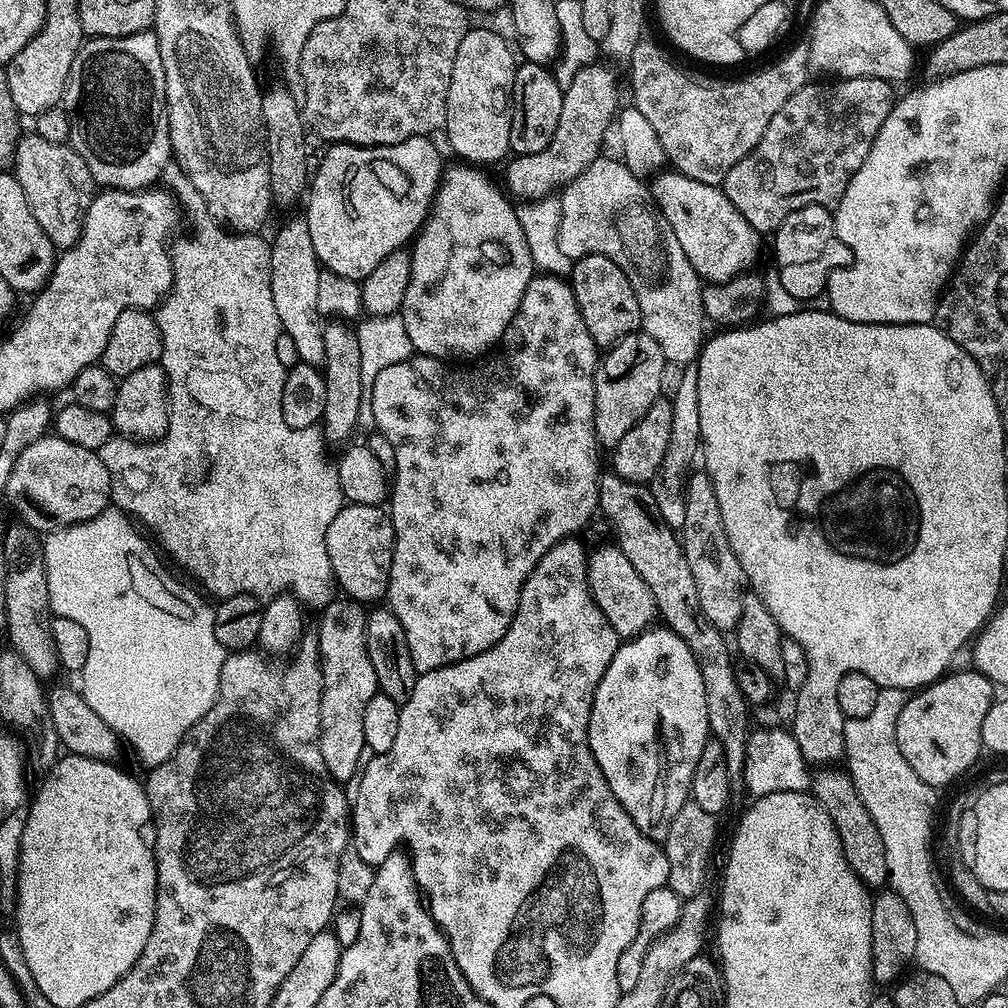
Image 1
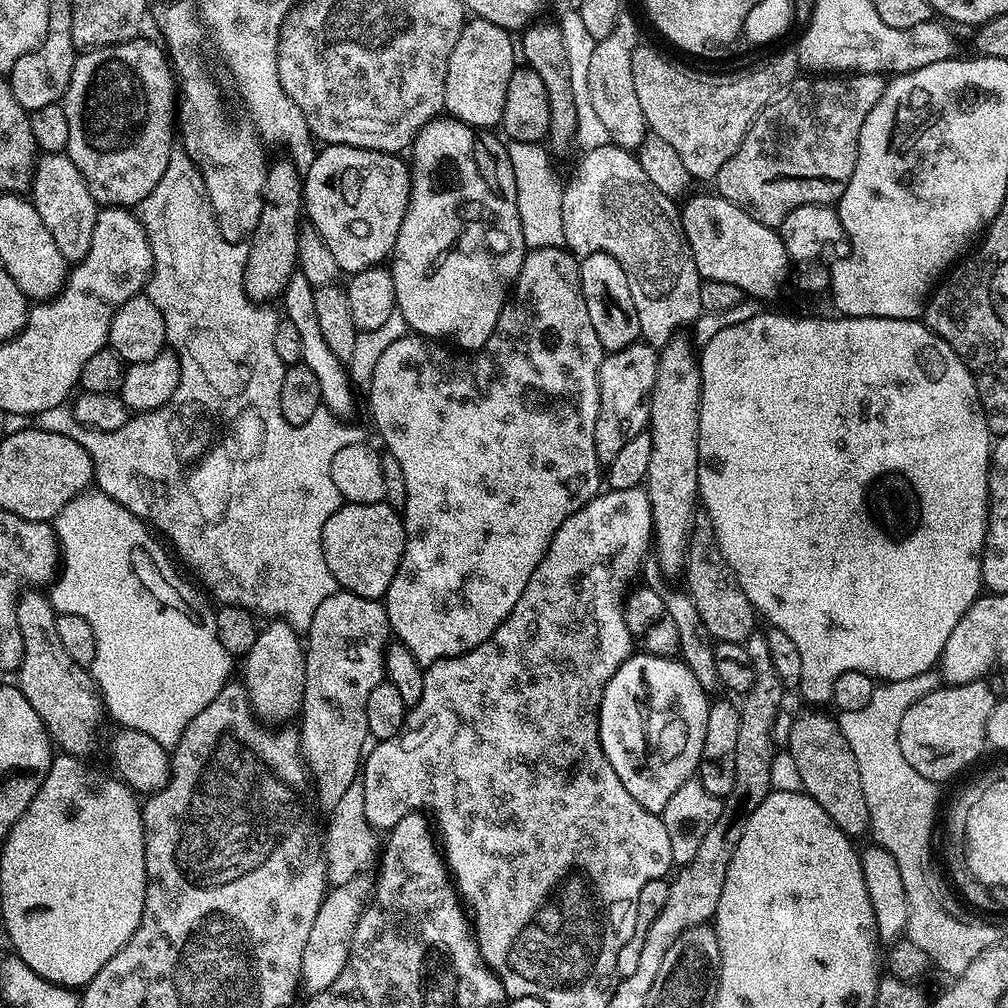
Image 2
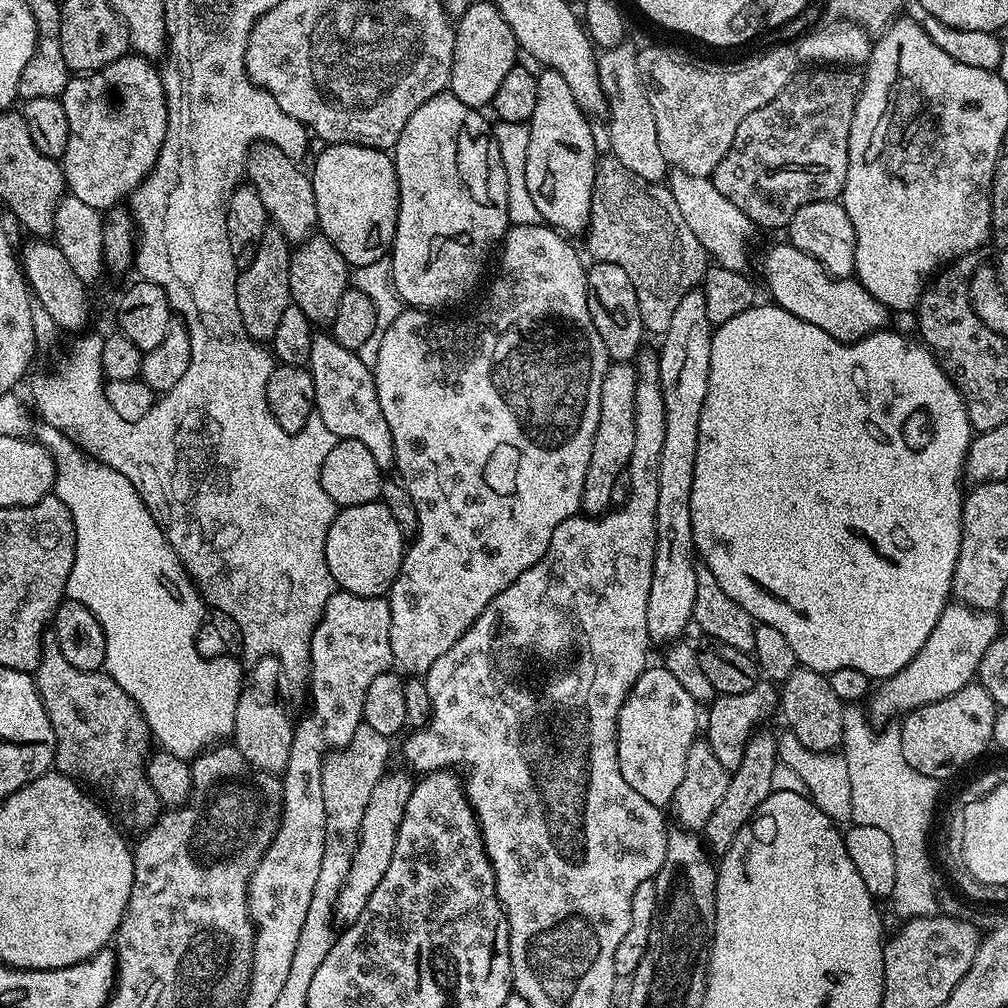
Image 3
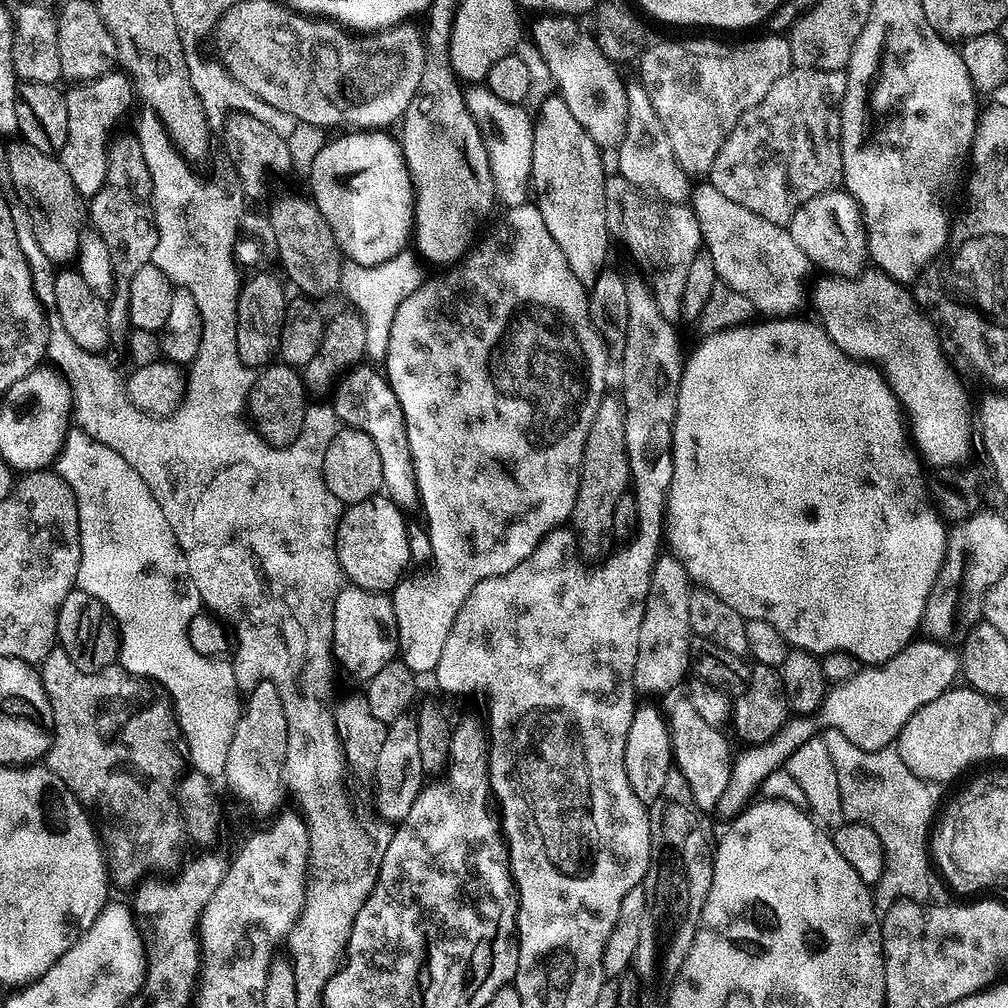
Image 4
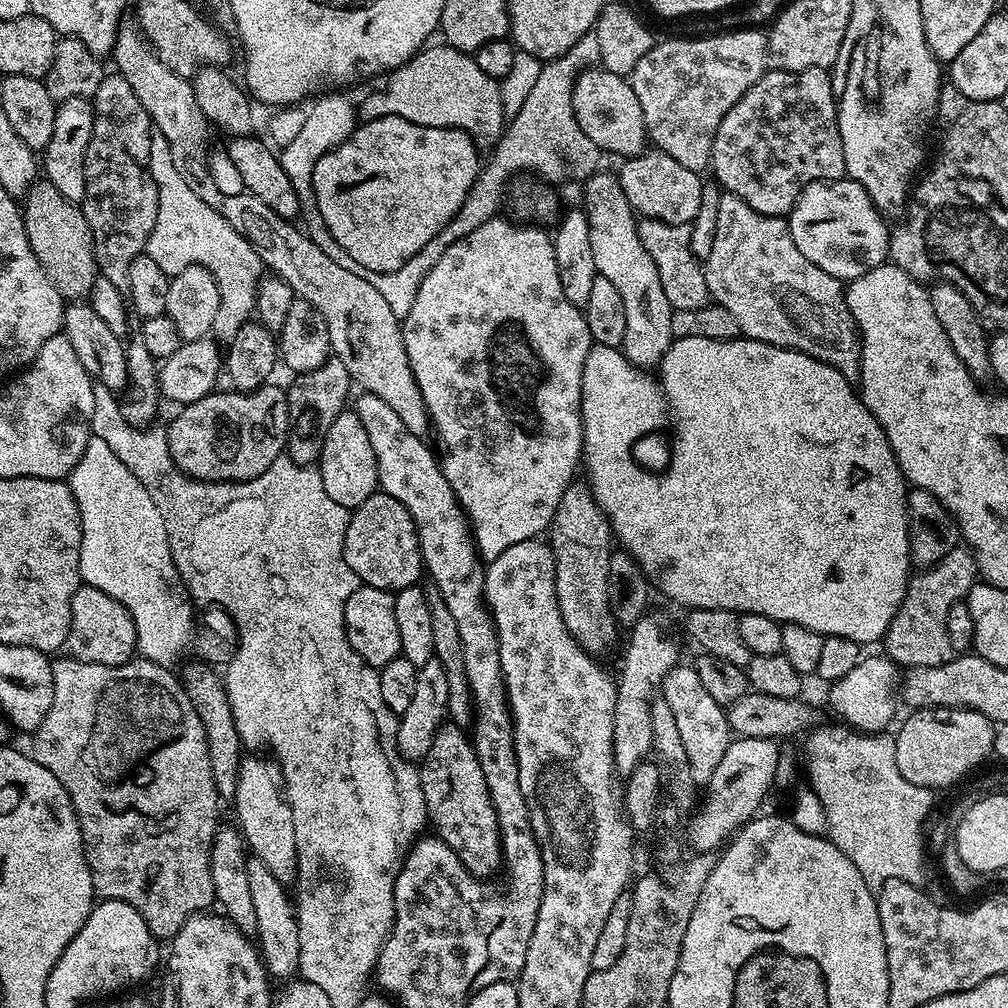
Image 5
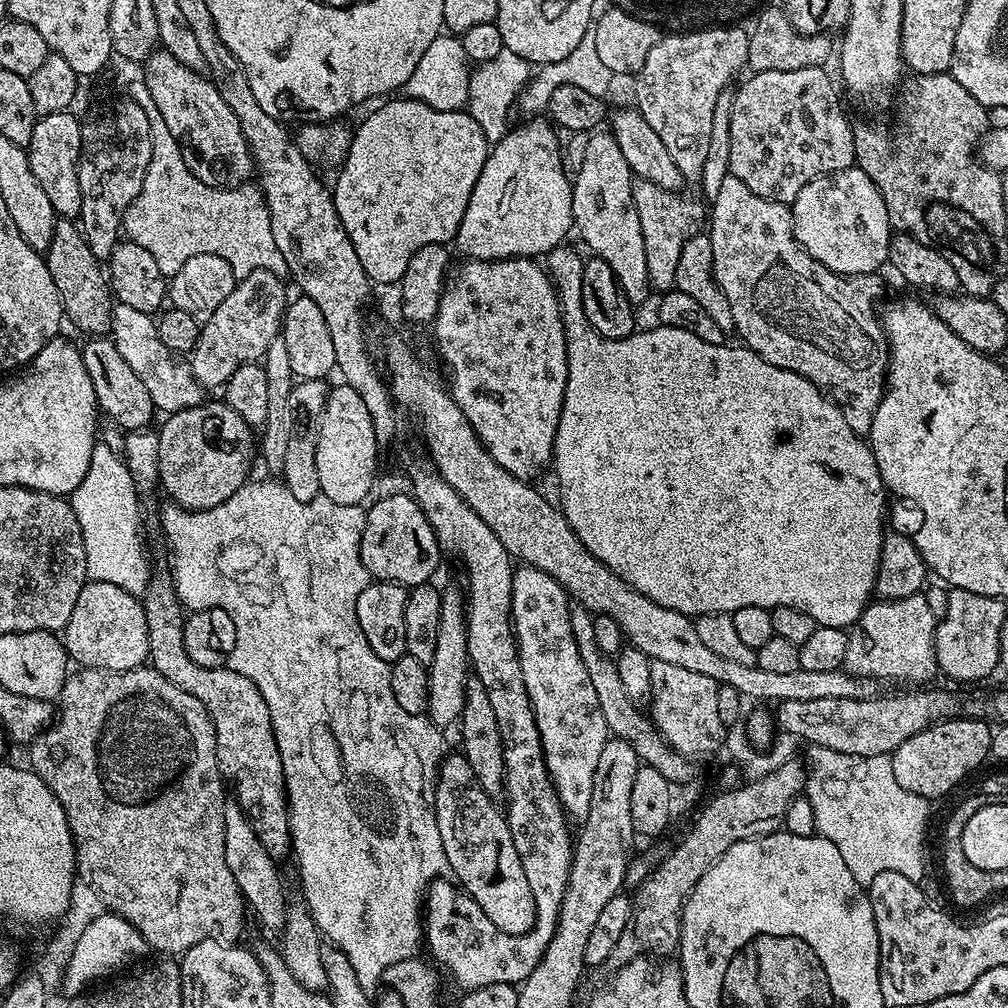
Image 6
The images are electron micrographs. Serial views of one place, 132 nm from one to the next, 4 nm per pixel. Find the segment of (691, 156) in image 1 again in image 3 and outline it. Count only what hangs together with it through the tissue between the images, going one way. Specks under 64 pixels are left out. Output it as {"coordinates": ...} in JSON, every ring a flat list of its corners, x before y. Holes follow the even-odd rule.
{"coordinates":[[660,44,654,45,653,48,641,47,639,49,638,74,642,78,642,86,646,90,646,98,650,98,650,110,654,110,654,126,658,126,658,146,662,146,662,154,666,158,666,162,675,171,694,174,695,176,711,177,716,171,718,162,722,162,722,158,726,158,726,150,732,148,734,134,740,132,743,120,750,114,754,114,754,110,762,110,766,106,766,102,774,99,789,84,793,76,796,75,798,71,798,57,795,47,768,46,763,50,765,52,760,52,757,56,744,56,741,60,730,61,729,64,715,64,712,60,699,60,698,57,691,56,690,53,683,52,680,48,663,48]]}

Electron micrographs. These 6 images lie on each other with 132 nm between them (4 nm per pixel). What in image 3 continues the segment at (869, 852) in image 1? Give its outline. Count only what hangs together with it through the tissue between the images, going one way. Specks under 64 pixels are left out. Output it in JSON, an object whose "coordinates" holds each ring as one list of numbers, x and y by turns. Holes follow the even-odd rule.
{"coordinates":[[799,666,778,688,778,708,784,711,787,731,802,742,808,750,835,753,843,745,842,714,845,705,841,704,838,694,830,690,827,675]]}

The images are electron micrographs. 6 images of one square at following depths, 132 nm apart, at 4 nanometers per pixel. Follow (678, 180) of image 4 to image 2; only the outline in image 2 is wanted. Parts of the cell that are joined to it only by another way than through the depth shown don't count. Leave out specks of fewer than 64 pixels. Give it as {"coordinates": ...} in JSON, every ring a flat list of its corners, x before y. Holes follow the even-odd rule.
{"coordinates":[[628,10,621,11,614,30,610,30,606,38,596,41,587,71,591,105,599,121,606,126,611,143,629,150,639,150,644,139,650,135,642,106,638,103,638,93,634,90,634,70,630,66,634,50,640,43,639,26,632,21]]}

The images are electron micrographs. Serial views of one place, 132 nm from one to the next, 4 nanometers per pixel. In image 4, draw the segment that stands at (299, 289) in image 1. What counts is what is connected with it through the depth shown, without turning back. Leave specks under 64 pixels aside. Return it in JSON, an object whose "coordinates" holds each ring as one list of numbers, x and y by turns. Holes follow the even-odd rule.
{"coordinates":[[356,366,344,373,331,393,330,408,335,412,337,421,341,425,360,428,366,434,370,434,370,438,374,438,374,446,382,462,383,491,401,510,411,514,412,511,417,511,420,495,414,462,410,454,410,442,406,438,406,422,402,406,383,371,376,369,375,372,372,368,364,367]]}

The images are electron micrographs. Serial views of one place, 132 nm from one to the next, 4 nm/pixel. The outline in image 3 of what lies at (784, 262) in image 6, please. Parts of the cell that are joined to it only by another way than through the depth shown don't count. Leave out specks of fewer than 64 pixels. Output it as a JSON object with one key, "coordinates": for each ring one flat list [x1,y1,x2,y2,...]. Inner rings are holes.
{"coordinates":[[675,170,669,171,666,186,682,213,686,226,694,230,694,238,704,247,705,252,719,267,747,269,748,239,752,236,754,222,726,198,718,194,715,183,707,176,695,176]]}

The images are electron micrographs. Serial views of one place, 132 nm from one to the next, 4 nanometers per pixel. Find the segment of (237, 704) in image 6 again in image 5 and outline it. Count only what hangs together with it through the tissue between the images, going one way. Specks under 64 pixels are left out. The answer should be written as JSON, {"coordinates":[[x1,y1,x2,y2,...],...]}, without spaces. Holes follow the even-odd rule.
{"coordinates":[[195,663,185,666,184,676,182,672,184,691,188,693,190,702,196,707,204,723,210,750,210,770,214,770,216,788,221,797,232,798,236,795,236,775,240,772,242,759,240,735,236,729,234,714,230,710,228,692,223,686,221,673,207,663]]}

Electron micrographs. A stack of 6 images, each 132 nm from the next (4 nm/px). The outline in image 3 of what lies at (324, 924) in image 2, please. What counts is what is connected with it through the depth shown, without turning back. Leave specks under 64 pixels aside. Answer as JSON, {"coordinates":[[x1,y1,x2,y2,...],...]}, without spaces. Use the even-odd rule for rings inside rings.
{"coordinates":[[386,774,380,779,378,786,374,786,370,802,366,802,366,814,362,814,360,835,354,844,356,853,350,856,348,873,342,878,340,890,334,896,335,919,344,920,345,925,353,924,362,910,366,910,370,894,374,894,378,882,382,882,382,874,386,874,386,869,390,867,390,858,394,858,394,842,398,842,398,830,402,826,406,802,414,783,413,777,408,776]]}

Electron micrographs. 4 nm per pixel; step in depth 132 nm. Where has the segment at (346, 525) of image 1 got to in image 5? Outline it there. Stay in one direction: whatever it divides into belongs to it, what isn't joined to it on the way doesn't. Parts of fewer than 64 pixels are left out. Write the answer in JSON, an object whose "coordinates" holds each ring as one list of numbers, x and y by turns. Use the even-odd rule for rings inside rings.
{"coordinates":[[375,491,362,506,358,506,348,518,346,526,346,538,344,539,344,557,346,566,354,570,357,581,360,584,369,584,375,588,384,588,393,594,401,588,410,588,417,583,416,580,424,572,424,559,418,546,418,534,406,506,398,502,398,498,390,498,390,494,382,491]]}

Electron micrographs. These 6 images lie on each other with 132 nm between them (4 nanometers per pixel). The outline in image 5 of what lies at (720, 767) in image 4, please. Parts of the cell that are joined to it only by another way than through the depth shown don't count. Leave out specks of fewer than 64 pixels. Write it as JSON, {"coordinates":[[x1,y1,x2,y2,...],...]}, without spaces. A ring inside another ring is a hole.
{"coordinates":[[684,662,677,663,676,667,670,670,670,674,666,674,662,685,662,698,674,714,694,782,698,786,707,786,710,774,714,774,722,754,726,754,726,746,730,739,725,705,710,698,708,691,702,687,695,667,688,665,687,668]]}

